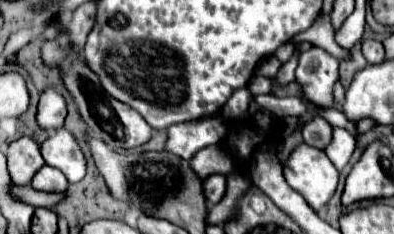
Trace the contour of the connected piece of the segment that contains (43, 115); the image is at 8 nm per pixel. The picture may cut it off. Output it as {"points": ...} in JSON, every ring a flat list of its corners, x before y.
{"points":[[46,87,38,103,38,125,42,129,58,129,66,119,66,99,56,87]]}

